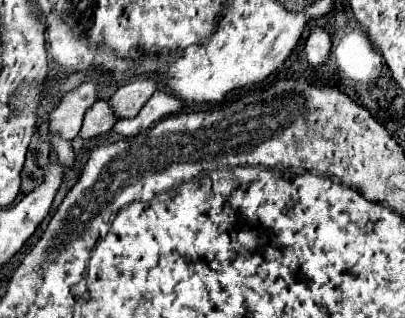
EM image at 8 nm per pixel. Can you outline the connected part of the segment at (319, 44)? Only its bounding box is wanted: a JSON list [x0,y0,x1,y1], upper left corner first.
[304,23,330,67]

